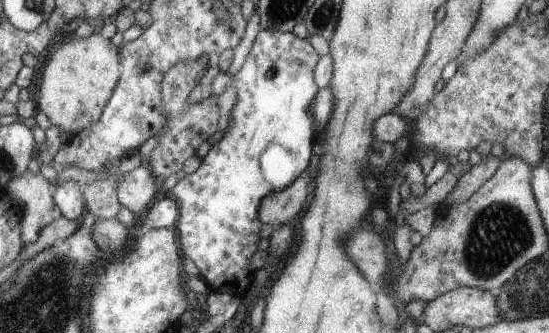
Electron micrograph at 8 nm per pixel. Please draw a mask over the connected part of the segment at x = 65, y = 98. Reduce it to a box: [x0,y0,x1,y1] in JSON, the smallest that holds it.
[36,30,122,135]

